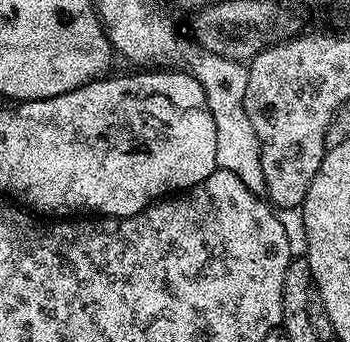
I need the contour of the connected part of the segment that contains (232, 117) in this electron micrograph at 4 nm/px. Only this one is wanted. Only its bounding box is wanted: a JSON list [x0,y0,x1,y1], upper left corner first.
[189,52,265,192]

